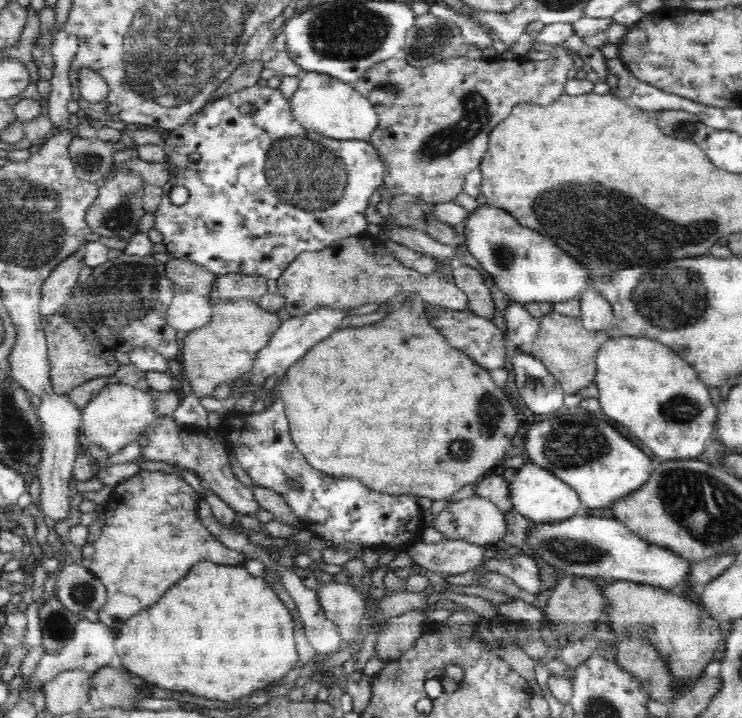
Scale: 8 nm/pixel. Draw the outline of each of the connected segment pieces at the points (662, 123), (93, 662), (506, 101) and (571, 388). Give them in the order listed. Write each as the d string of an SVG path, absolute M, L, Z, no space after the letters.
M681 110L652 111L658 126L664 130L664 134L701 144L714 130L704 124L696 114Z
M79 620L74 628L74 636L60 653L44 654L37 664L34 672L30 675L28 683L30 691L36 688L42 688L46 682L54 680L58 674L66 670L79 669L92 674L99 670L100 667L110 665L113 667L122 667L121 659L115 650L116 630L102 622L90 622L90 620Z
M556 45L547 61L521 59L494 60L452 57L424 68L406 62L401 54L375 64L356 82L355 89L365 96L379 116L378 128L368 138L384 162L386 189L394 196L410 194L429 205L442 204L463 192L465 177L481 165L489 146L490 132L519 104L548 106L564 94L568 70L573 68L571 51Z
M556 311L550 312L541 318L541 325L536 338L522 349L526 353L539 358L543 361L544 366L549 370L549 373L554 375L554 378L559 382L564 389L565 394L574 394L586 388L589 384L595 381L596 374L596 355L599 348L610 338L607 332L604 331L589 331L582 326L582 321L579 318L572 318Z

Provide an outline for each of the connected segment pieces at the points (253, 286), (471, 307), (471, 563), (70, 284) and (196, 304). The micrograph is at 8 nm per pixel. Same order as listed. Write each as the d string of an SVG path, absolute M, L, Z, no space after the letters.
M231 273L216 279L215 296L218 301L226 299L246 299L257 303L267 293L266 279L263 277Z
M461 266L451 273L454 276L455 285L463 290L468 297L466 310L471 311L476 316L484 316L494 320L494 301L484 283L483 276L470 266Z
M444 538L439 543L416 543L407 553L414 564L439 574L465 573L476 569L484 558L485 545Z
M83 251L74 252L48 276L41 289L39 313L42 321L46 316L58 313L68 302L72 288L79 283L83 264Z
M175 291L167 310L168 324L177 331L190 332L202 328L212 318L209 297L194 291Z

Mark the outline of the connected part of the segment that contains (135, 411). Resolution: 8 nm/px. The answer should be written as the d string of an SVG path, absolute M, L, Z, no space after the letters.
M109 383L82 409L83 420L81 434L84 443L94 443L108 454L116 454L125 446L137 440L144 428L152 424L157 417L152 397L147 391L138 390L128 384Z

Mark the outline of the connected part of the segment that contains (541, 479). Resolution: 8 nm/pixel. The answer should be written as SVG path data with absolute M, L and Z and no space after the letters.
M529 461L528 464L523 464L517 469L517 475L509 487L513 509L533 523L552 524L552 522L560 522L570 516L576 516L582 503L572 487L556 478L548 469Z

